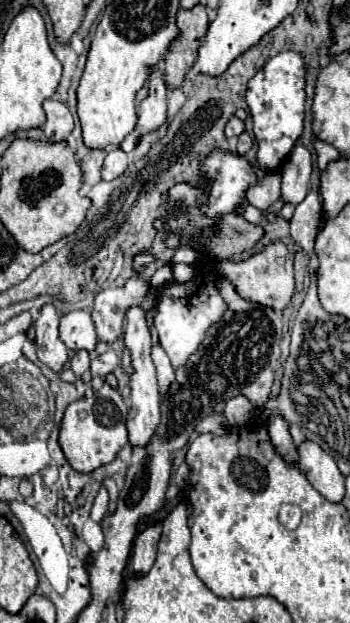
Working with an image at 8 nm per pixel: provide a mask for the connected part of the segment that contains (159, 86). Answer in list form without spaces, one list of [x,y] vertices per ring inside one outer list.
[[[160,66],[150,68],[150,76],[148,76],[146,84],[148,84],[148,96],[140,104],[138,126],[121,144],[122,150],[126,153],[134,149],[136,136],[146,134],[150,130],[156,130],[166,122],[166,92],[168,92],[168,86],[166,86],[166,80],[164,80],[164,74],[162,74]]]

